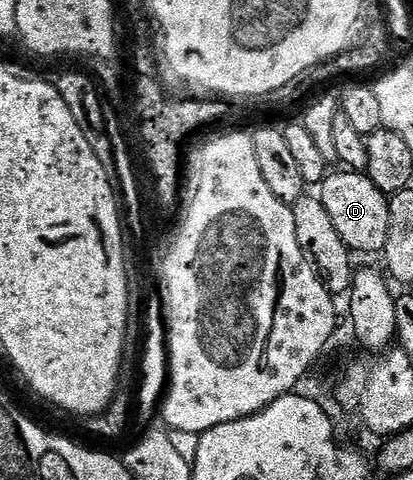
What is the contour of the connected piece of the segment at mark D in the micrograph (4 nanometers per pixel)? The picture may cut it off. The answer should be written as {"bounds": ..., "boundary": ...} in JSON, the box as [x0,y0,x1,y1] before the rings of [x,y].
{"bounds":[319,171,391,253],"boundary":[[[330,171],[326,175],[325,181],[319,186],[319,195],[339,238],[343,238],[350,253],[384,253],[387,246],[387,230],[391,226],[389,196],[381,192],[379,186],[375,186],[375,182],[371,182],[365,172],[336,171]]]}

